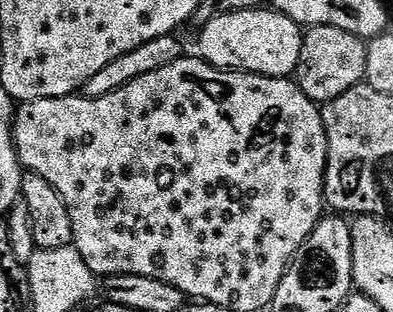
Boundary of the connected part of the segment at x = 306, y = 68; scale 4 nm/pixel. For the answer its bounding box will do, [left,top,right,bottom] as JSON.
[294,25,367,103]

